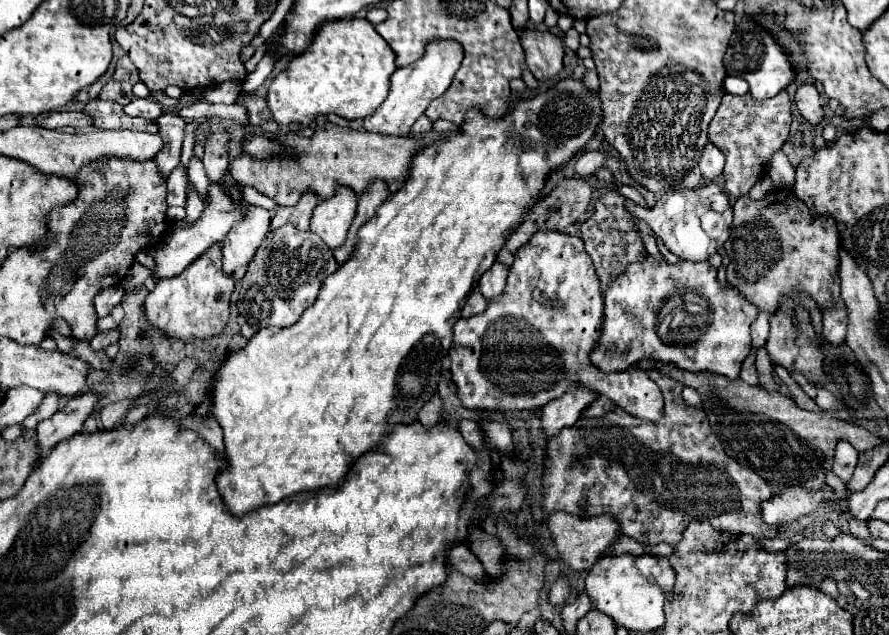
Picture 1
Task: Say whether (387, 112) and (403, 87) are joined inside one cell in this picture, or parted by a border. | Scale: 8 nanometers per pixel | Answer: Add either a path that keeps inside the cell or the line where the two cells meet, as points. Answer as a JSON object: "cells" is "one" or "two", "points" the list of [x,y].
{"cells":"one","points":[[387,110]]}

